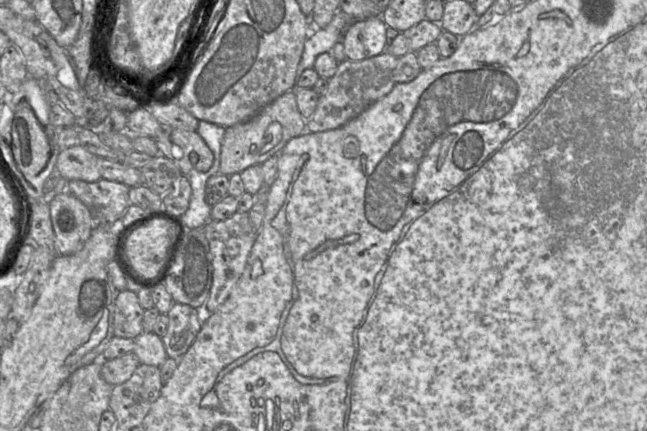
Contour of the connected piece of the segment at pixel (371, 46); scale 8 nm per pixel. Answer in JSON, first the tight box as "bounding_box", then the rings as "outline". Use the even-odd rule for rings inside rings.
{"bounding_box":[341,16,387,60],"outline":[[[381,16],[352,21],[341,40],[346,58],[363,60],[383,53],[387,47],[386,30]]]}

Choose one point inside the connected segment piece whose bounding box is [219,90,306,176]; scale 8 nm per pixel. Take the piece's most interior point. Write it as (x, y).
(249, 143)

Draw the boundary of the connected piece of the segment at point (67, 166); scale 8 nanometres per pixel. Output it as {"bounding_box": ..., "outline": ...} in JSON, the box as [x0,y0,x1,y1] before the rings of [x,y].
{"bounding_box":[55,145,102,182],"outline":[[[82,145],[63,149],[57,158],[55,174],[59,174],[69,181],[96,182],[102,179],[97,168],[98,158]]]}

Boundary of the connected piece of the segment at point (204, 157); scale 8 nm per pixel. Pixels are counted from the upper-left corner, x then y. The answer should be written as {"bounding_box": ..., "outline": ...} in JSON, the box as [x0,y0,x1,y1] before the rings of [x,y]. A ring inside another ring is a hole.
{"bounding_box":[153,127,213,175],"outline":[[[163,127],[163,132],[153,139],[156,141],[160,154],[171,160],[183,175],[191,171],[206,172],[213,164],[213,153],[197,131]]]}

